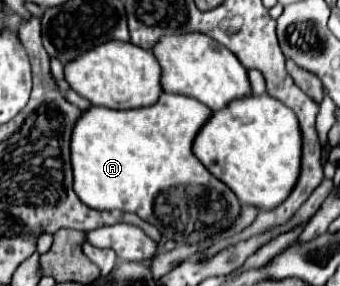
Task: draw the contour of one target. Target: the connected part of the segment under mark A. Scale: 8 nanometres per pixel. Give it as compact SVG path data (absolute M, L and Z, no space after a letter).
M162 93L154 105L142 109L116 111L92 105L82 111L70 139L74 191L78 199L100 211L132 211L158 227L164 237L180 243L198 243L210 235L226 231L240 215L240 203L236 195L230 193L222 181L212 177L212 173L208 173L208 169L204 169L192 153L192 141L200 127L208 121L210 113L212 111L200 101L176 93Z

